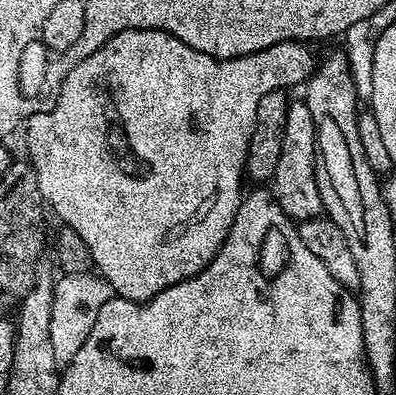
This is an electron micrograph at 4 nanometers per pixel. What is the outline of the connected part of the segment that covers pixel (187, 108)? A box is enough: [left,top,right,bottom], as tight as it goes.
[23,28,315,302]

